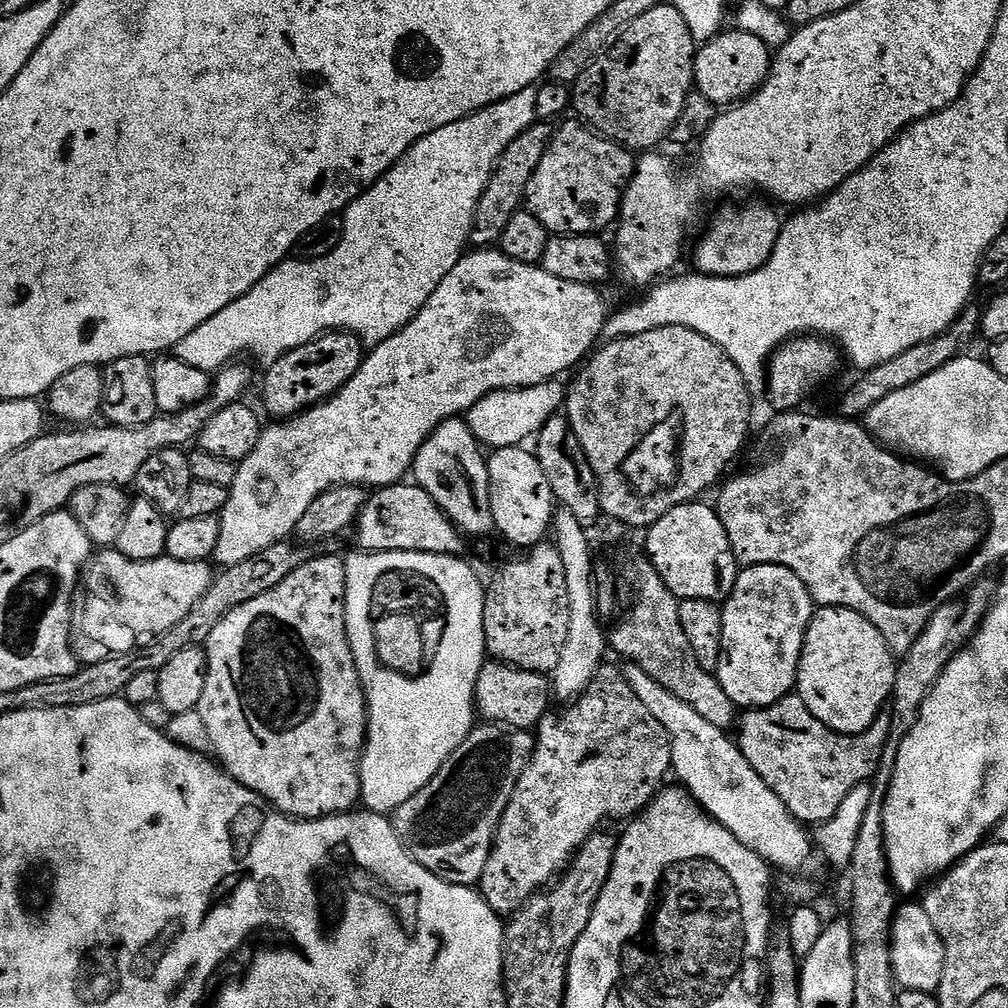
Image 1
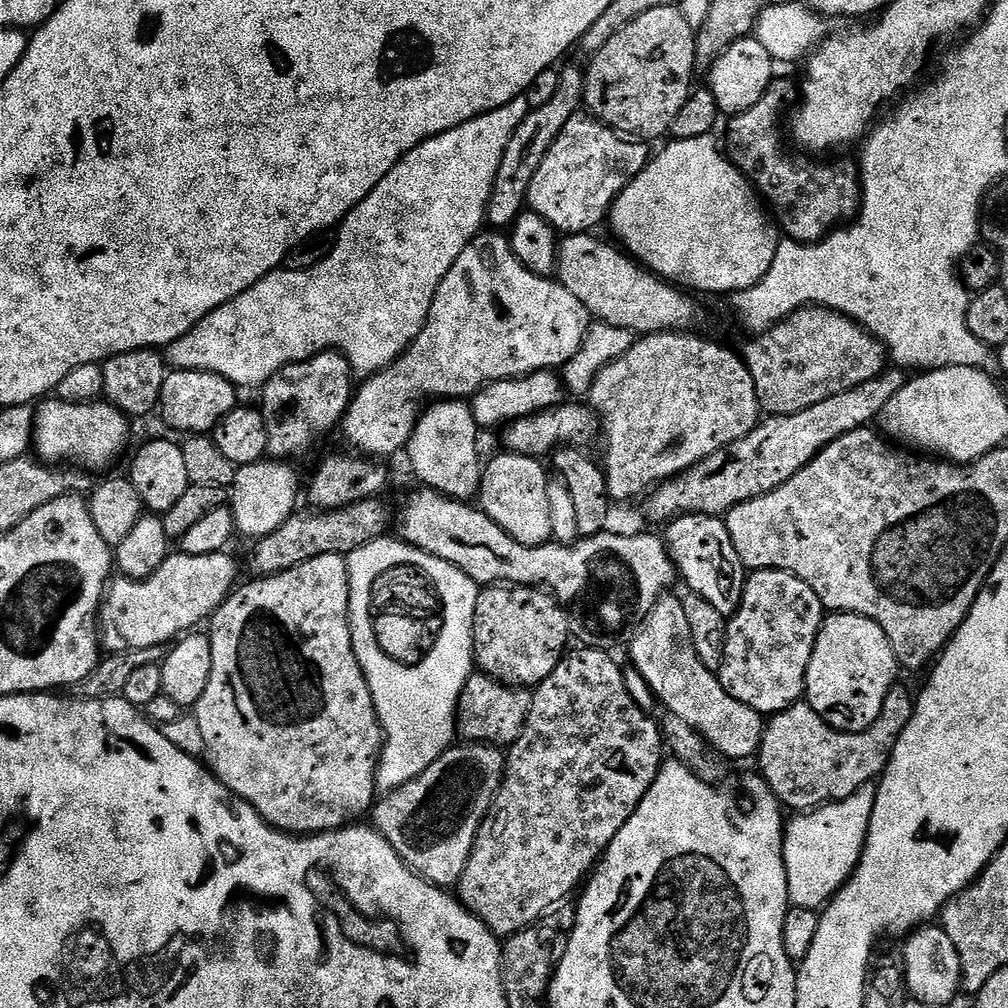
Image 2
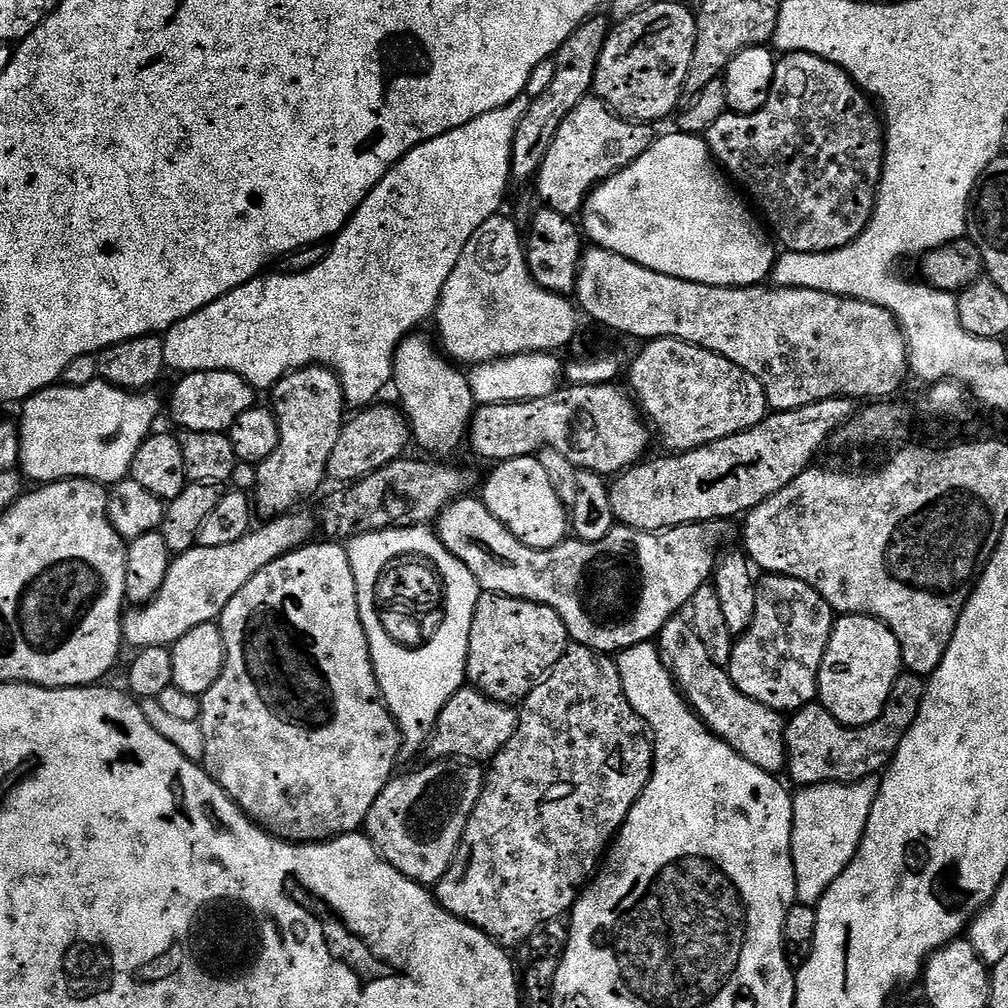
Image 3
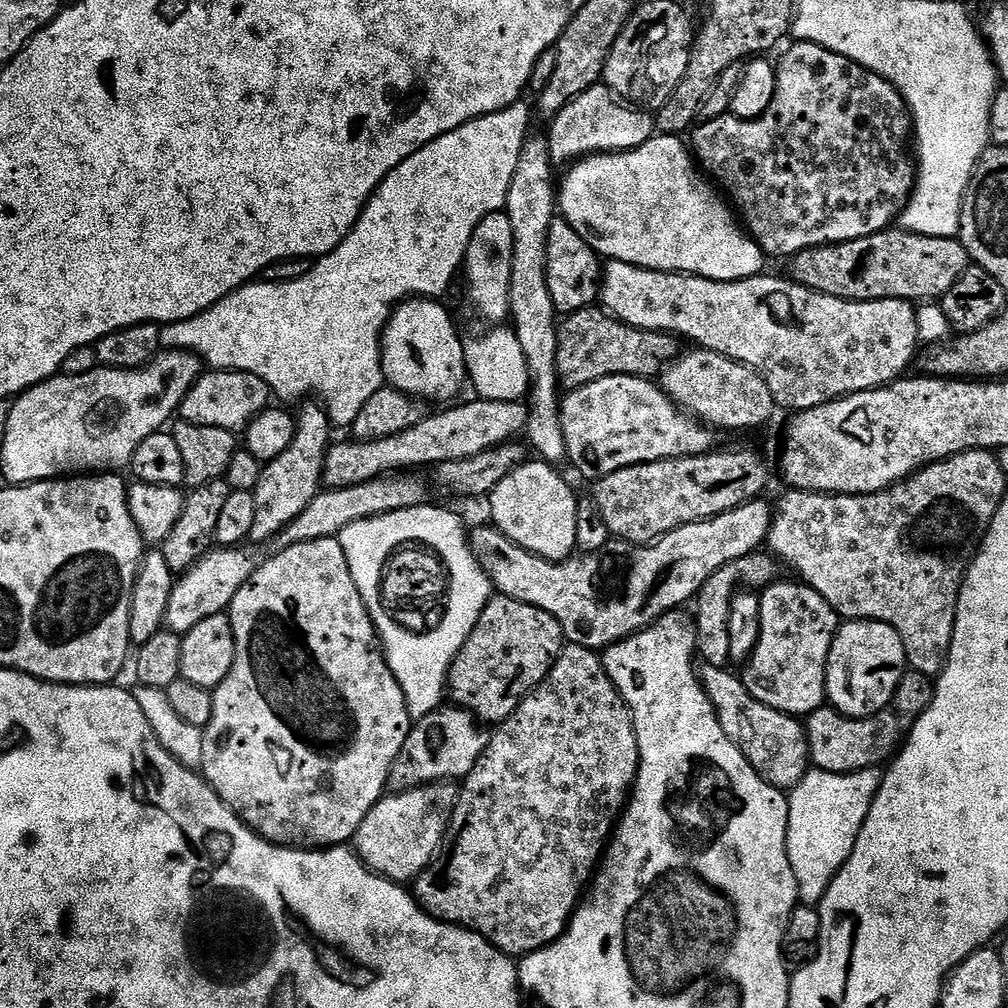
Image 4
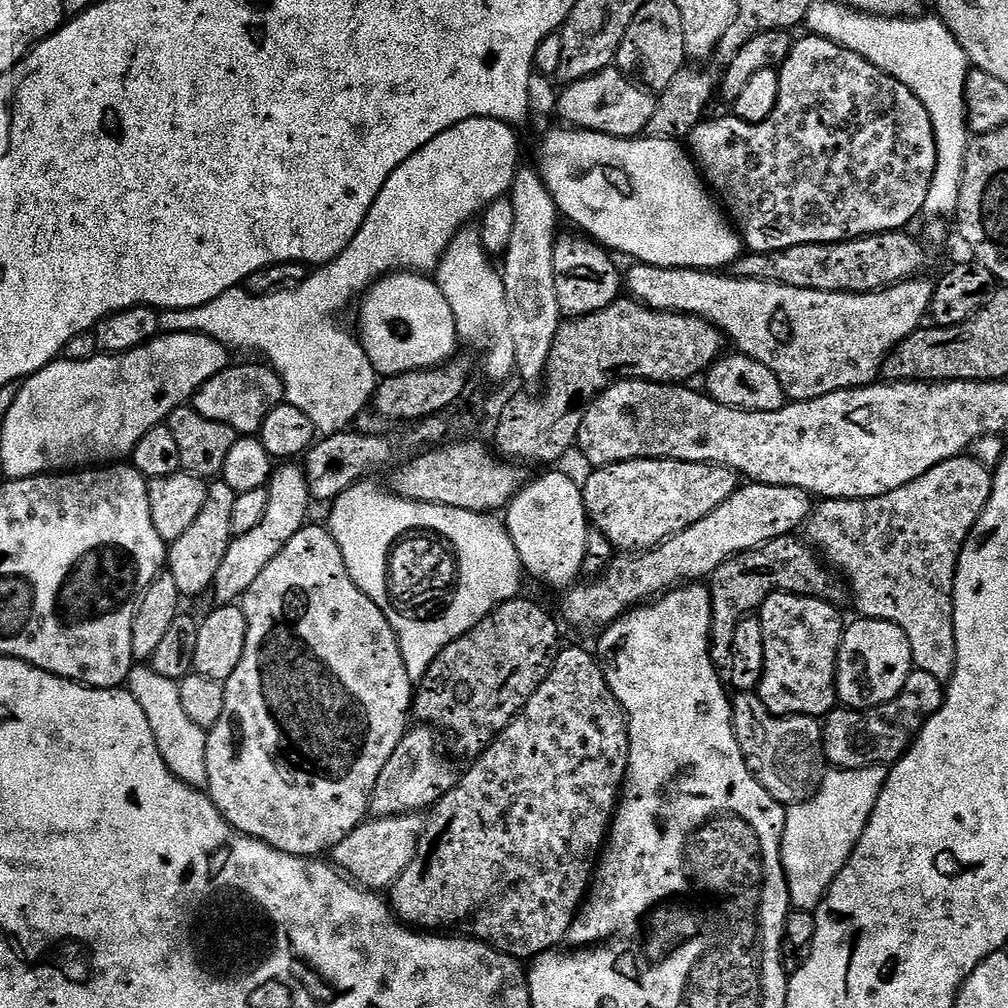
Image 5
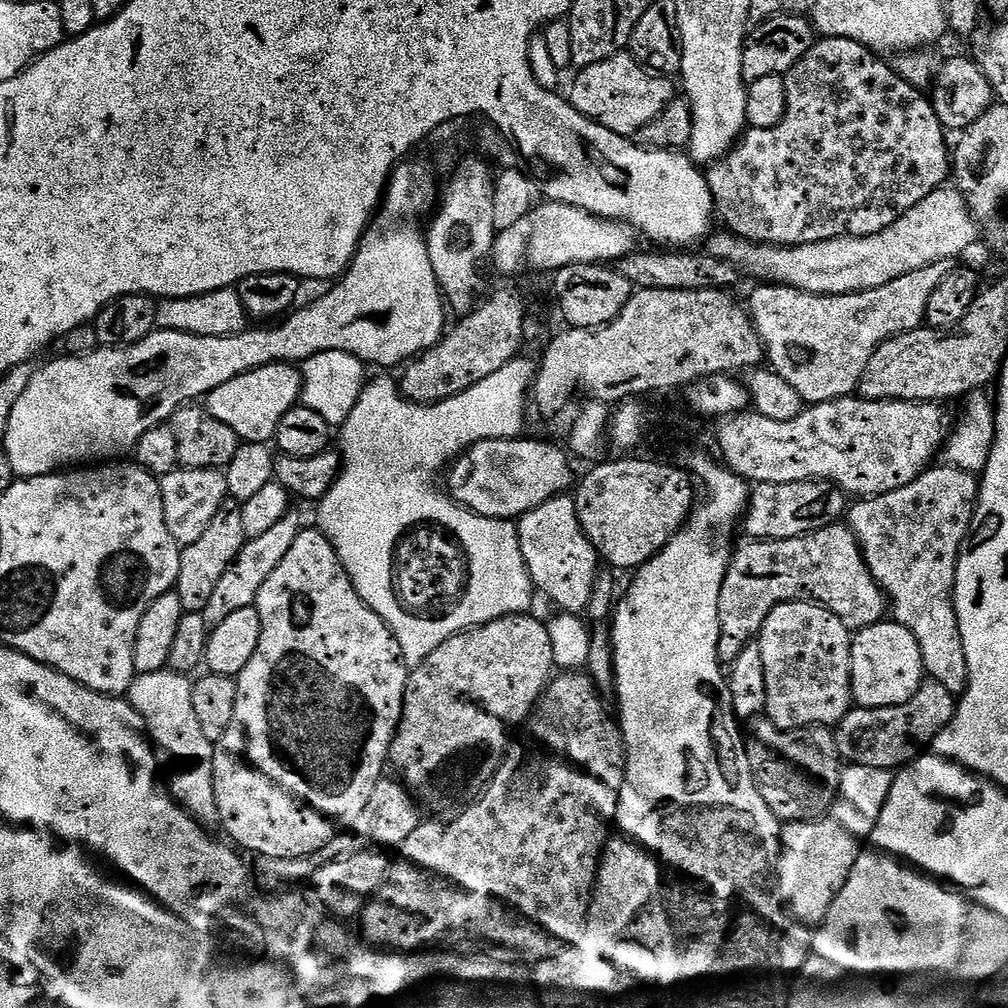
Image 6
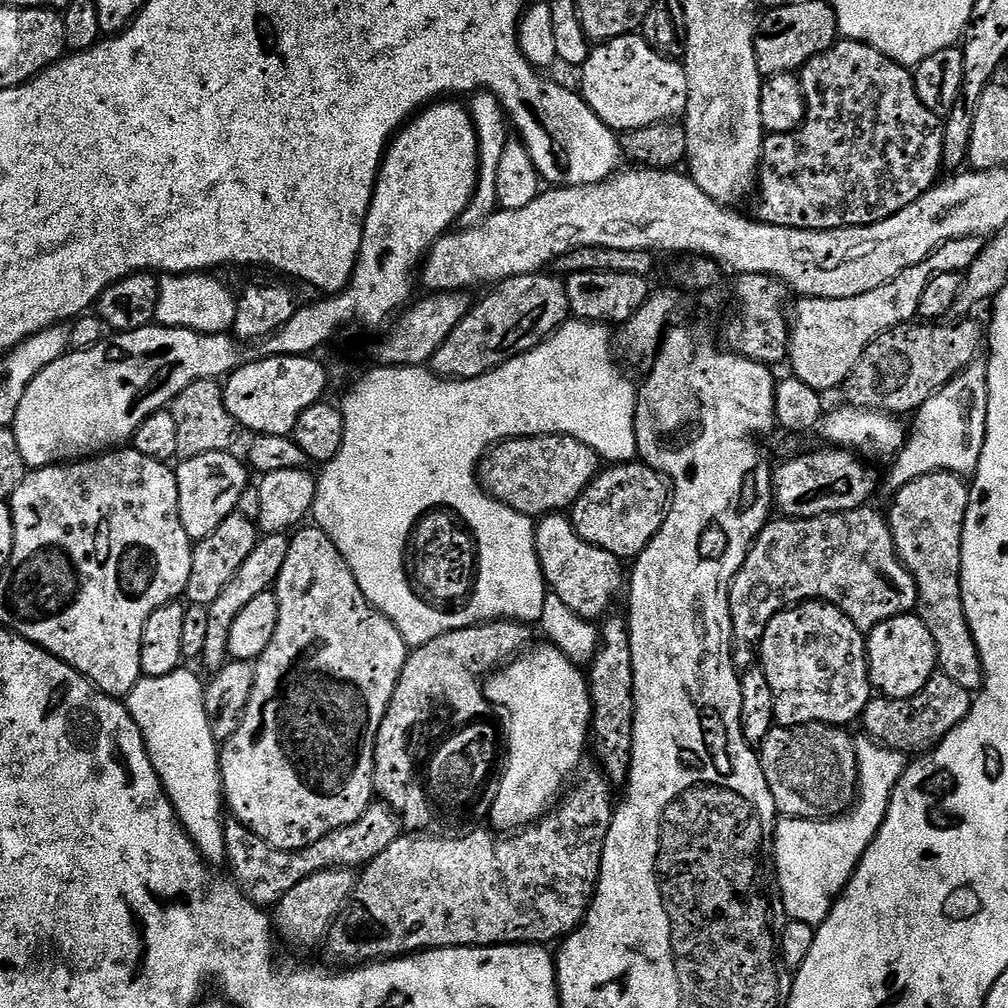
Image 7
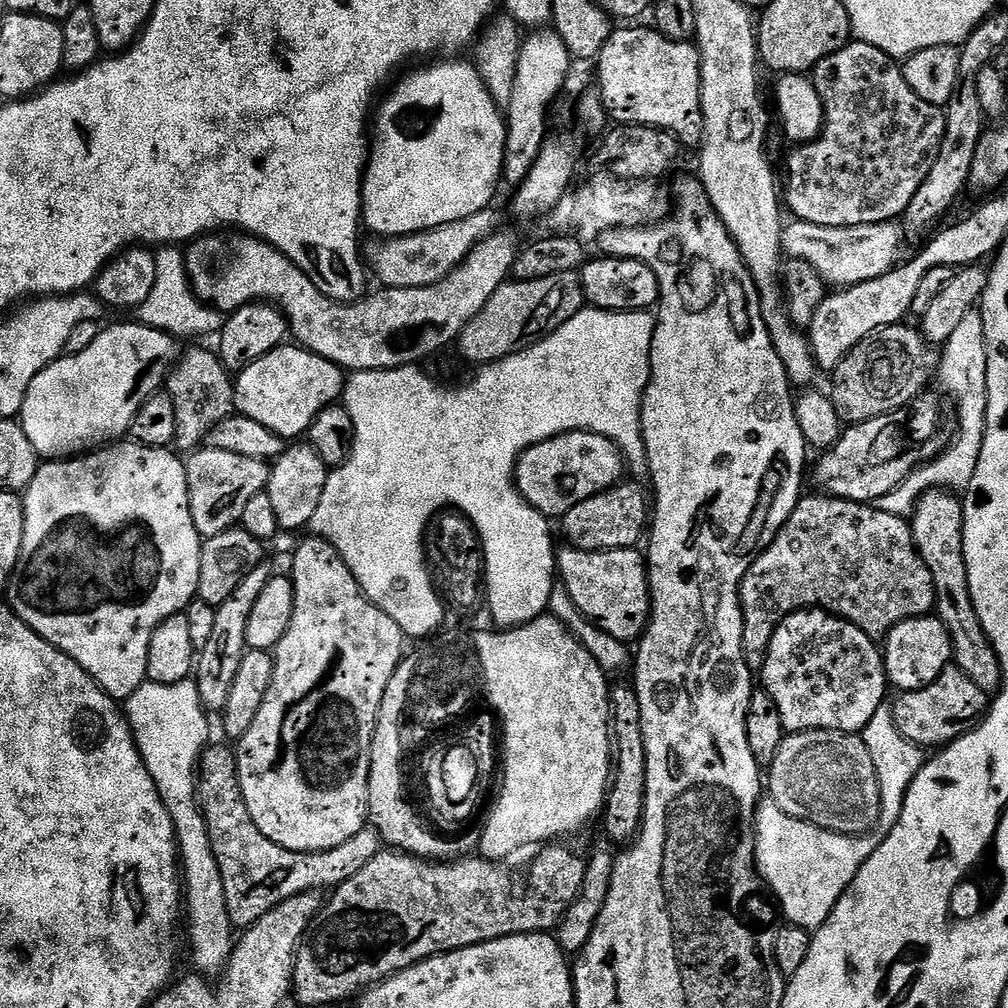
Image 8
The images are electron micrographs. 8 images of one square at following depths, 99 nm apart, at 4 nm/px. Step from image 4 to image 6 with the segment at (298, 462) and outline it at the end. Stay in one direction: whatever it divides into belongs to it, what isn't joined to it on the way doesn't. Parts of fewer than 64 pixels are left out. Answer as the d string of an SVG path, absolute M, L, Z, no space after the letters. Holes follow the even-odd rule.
M289 514L274 522L274 526L270 526L270 530L266 530L264 534L245 540L244 548L222 574L218 586L214 586L214 594L210 594L210 602L206 602L203 611L205 622L214 626L222 622L226 614L234 614L234 610L253 607L258 590L262 588L262 582L266 582L266 578L270 578L270 574L278 568L278 562L282 562L290 546L294 546L294 538L298 538L301 530L302 524L299 518L295 514Z

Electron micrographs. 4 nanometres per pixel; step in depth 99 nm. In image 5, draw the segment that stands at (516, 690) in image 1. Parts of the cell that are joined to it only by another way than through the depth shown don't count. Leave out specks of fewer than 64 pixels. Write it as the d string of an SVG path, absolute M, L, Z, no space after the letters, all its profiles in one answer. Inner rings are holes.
M412 726L404 733L402 742L394 746L394 754L390 754L386 766L382 766L382 774L378 774L378 782L372 791L370 812L373 817L423 813L435 806L455 786L458 771L450 761L444 760L435 735L437 733L431 727Z

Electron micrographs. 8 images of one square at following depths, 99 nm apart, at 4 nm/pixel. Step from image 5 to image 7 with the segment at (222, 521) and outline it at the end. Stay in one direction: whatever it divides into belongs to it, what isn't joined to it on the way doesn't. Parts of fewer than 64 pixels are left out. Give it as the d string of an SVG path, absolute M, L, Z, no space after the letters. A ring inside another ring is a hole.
M234 511L225 518L222 526L214 530L206 538L195 541L192 546L192 561L190 562L190 582L186 582L184 596L188 604L210 605L222 590L238 574L242 562L250 558L258 539L258 524L253 517L243 516L240 511Z

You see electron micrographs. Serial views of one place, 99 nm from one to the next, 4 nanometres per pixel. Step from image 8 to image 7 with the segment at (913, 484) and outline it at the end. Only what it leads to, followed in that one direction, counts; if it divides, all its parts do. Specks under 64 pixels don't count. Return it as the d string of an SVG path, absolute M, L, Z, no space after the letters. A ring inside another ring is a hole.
M974 362L969 368L958 373L954 379L940 392L935 392L921 408L916 409L916 429L911 429L906 443L891 461L892 469L888 472L884 484L879 485L878 496L884 502L891 501L892 497L902 490L914 478L925 476L931 472L952 472L955 476L971 477L976 471L978 462L982 458L982 446L986 442L986 418L988 417L988 365L984 362Z

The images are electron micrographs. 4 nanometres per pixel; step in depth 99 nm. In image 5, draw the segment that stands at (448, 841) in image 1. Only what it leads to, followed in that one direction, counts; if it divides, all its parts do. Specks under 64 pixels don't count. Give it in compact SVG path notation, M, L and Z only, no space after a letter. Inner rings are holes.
M423 815L381 816L365 819L330 853L330 860L335 867L343 870L361 888L369 890L391 889L401 874L414 862L420 839L424 833L426 820Z

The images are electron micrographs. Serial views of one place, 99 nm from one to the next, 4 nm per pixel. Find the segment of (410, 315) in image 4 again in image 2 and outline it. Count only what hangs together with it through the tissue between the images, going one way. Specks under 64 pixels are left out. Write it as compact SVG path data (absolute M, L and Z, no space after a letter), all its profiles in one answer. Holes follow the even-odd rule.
M436 400L421 411L420 420L408 440L406 455L412 463L413 474L424 483L421 485L425 489L448 496L451 500L465 502L471 501L479 493L482 459L480 460L480 448L476 445L476 432L478 433L478 425L472 413L472 405L464 400Z

